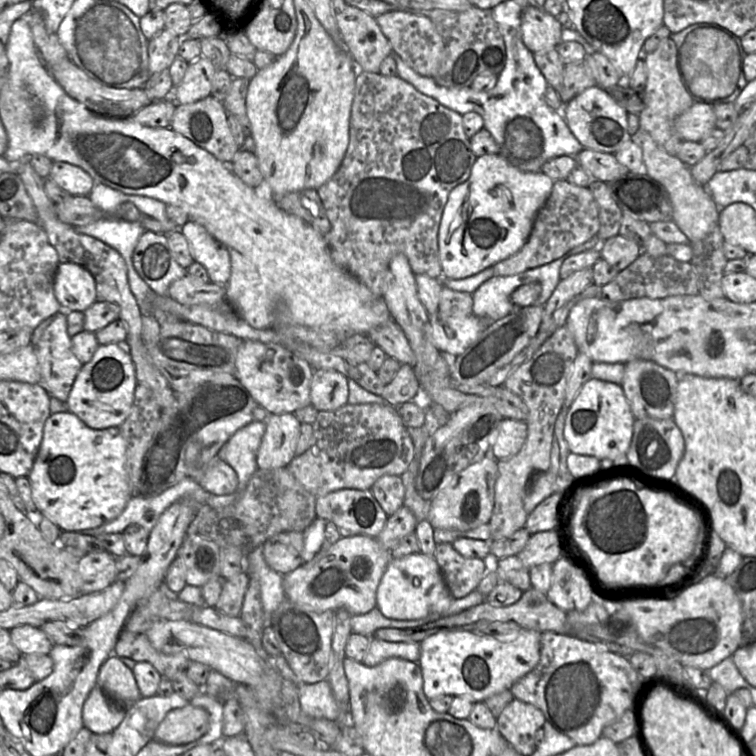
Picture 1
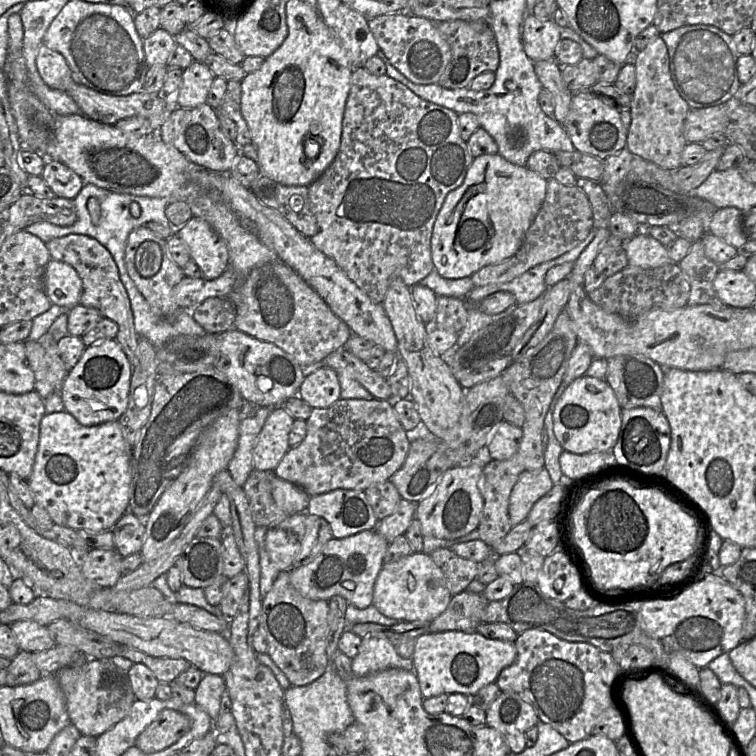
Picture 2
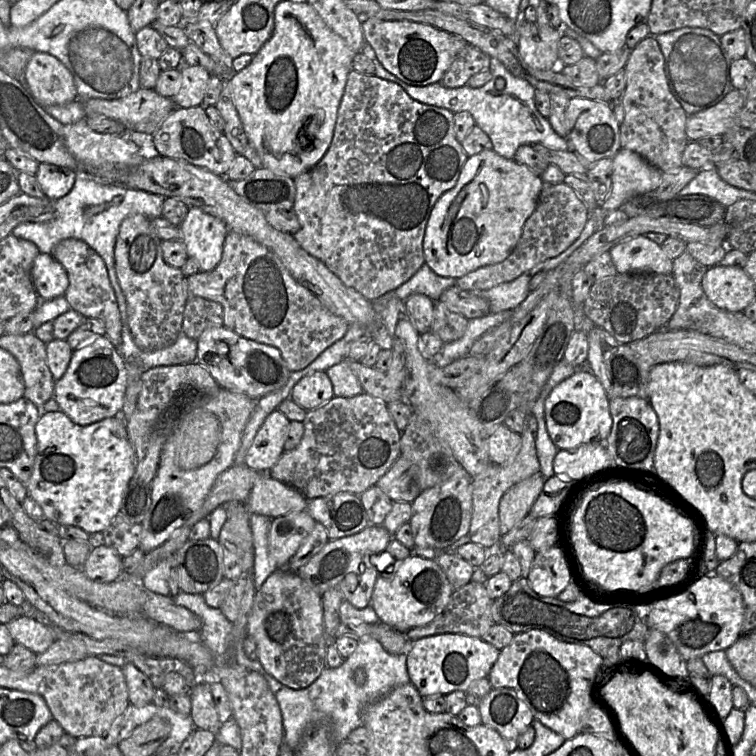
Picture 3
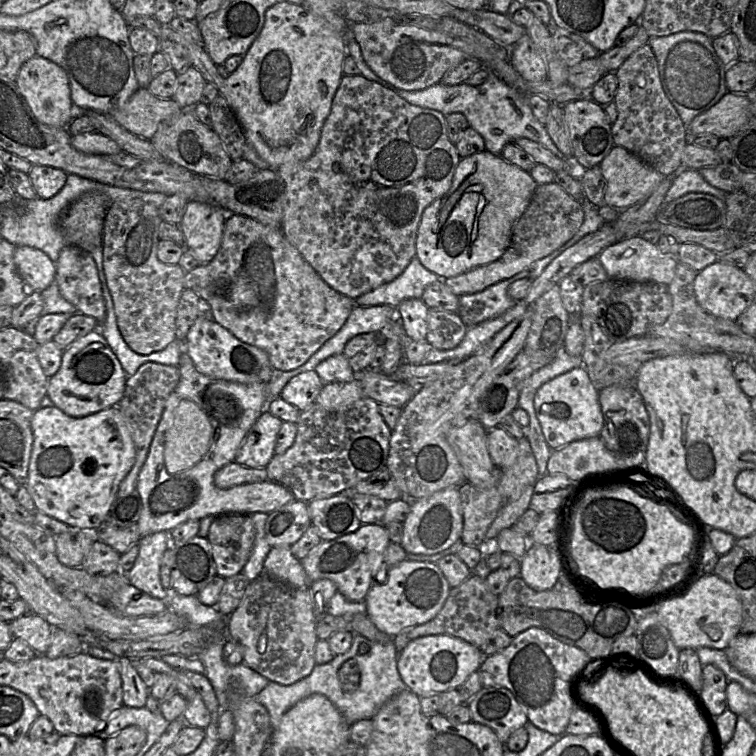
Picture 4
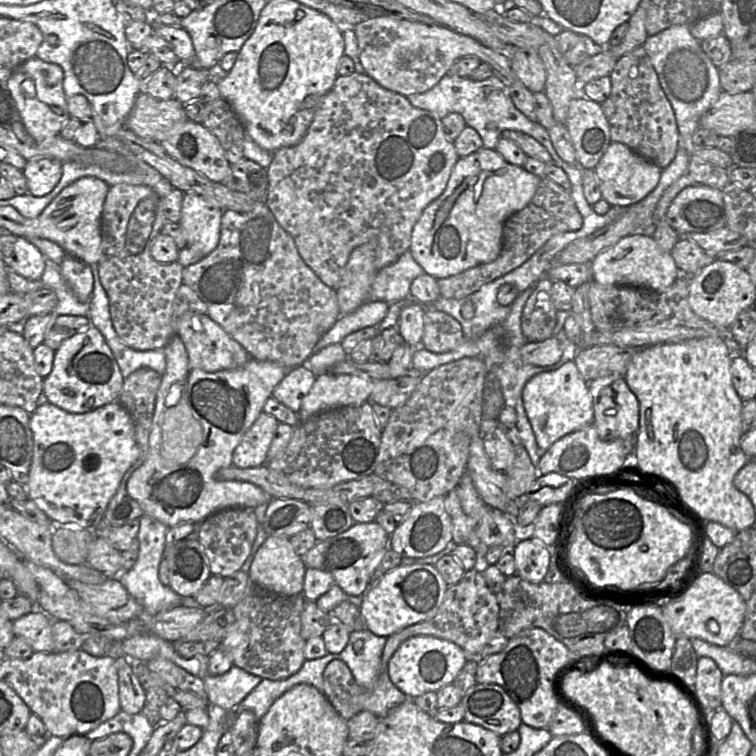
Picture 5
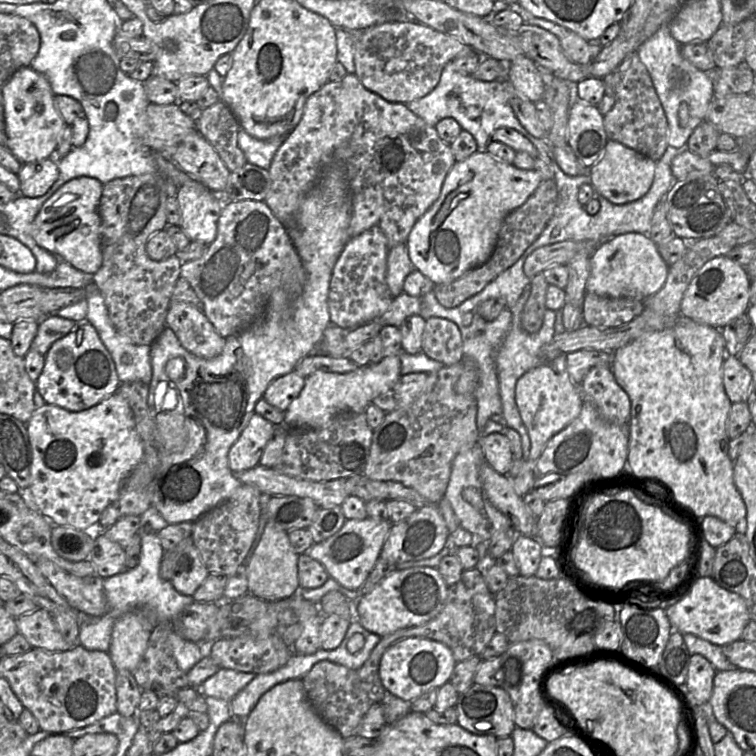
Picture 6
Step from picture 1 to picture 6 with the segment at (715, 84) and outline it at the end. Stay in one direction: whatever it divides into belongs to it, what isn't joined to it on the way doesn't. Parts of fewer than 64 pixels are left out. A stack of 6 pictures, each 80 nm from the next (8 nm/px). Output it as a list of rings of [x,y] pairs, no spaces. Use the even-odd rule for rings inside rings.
[[[663,24],[636,50],[661,101],[668,121],[668,144],[674,148],[686,148],[694,129],[706,120],[709,106],[714,99],[714,78],[719,70],[698,69],[682,56],[681,47],[682,45],[672,37],[669,24]]]

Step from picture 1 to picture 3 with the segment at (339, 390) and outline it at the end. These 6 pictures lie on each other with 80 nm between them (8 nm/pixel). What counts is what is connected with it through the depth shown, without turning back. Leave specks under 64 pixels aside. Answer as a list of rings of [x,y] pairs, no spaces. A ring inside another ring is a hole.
[[[315,371],[302,377],[290,394],[290,398],[306,411],[326,404],[333,397],[332,382],[325,371]]]

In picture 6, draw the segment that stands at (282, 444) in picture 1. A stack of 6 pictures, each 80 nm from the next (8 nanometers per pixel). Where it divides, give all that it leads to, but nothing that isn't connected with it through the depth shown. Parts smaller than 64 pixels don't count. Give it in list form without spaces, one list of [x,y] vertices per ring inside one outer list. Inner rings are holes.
[[[254,413],[248,425],[228,452],[229,468],[233,473],[259,465],[263,450],[273,433],[274,424]]]

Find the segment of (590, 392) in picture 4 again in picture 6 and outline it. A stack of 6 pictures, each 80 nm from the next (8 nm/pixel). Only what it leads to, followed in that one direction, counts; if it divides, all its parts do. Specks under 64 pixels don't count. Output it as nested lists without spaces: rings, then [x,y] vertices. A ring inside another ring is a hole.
[[[561,354],[553,361],[529,370],[518,379],[515,401],[531,442],[529,462],[536,462],[547,442],[579,416],[585,396],[579,385],[571,380],[566,356]]]

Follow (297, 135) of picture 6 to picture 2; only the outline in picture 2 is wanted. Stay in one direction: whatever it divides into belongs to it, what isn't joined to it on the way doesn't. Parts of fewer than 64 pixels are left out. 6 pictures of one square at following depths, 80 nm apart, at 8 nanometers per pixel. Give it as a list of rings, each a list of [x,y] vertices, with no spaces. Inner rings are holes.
[[[356,67],[352,73],[351,88],[345,105],[338,154],[325,172],[308,186],[310,208],[319,226],[318,233],[310,237],[310,241],[333,259],[372,300],[381,303],[393,279],[401,278],[407,286],[413,287],[435,270],[431,257],[431,236],[435,220],[448,193],[463,183],[473,160],[467,142],[461,138],[458,114],[455,111],[420,98],[407,86],[386,74],[374,75],[364,67]]]

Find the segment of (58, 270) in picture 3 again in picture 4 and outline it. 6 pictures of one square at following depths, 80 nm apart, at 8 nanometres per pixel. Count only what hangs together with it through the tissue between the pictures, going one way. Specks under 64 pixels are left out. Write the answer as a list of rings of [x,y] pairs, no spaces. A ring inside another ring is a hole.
[[[17,246],[14,262],[29,291],[44,291],[55,281],[56,264],[41,250]]]

